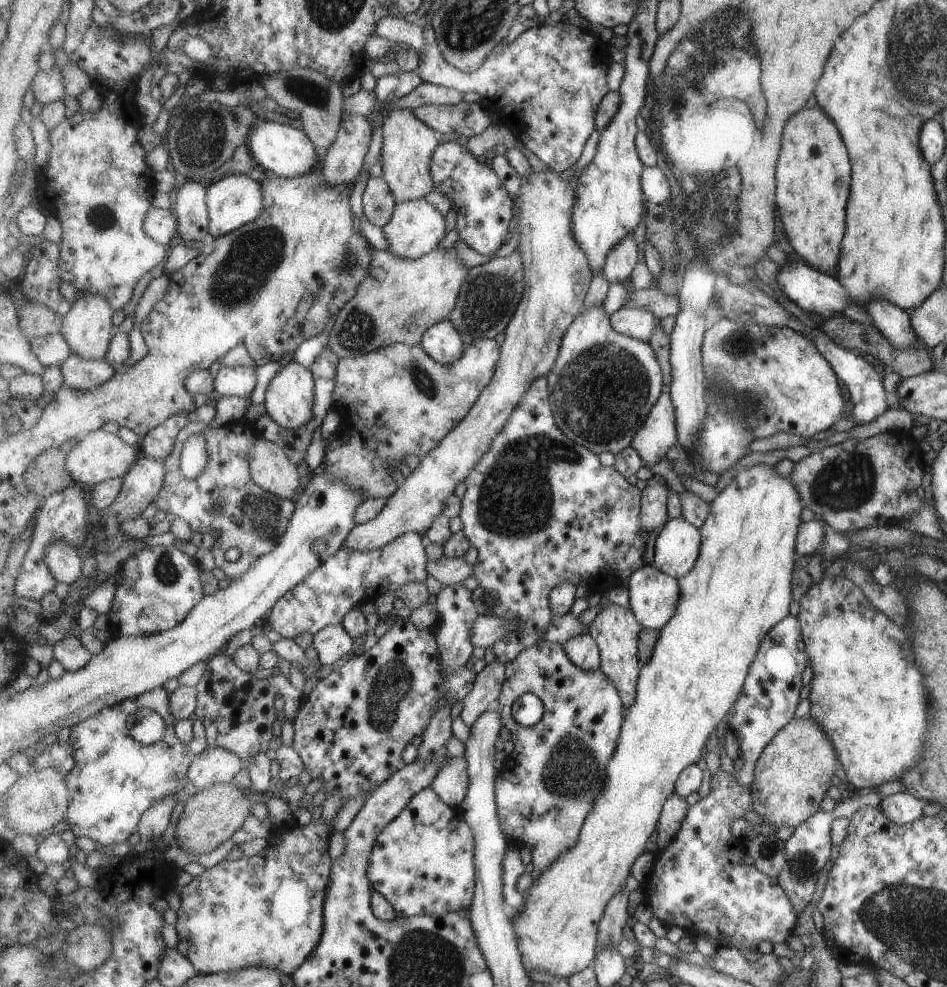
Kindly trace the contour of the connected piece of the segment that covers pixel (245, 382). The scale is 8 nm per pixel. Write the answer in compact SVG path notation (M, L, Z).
M221 366L216 376L216 390L221 396L248 398L257 386L256 366L225 367Z

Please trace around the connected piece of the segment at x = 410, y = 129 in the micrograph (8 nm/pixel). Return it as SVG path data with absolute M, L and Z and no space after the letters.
M393 109L382 124L383 147L381 160L384 177L390 184L397 202L423 199L434 190L432 164L435 149L441 144L442 132L424 123L411 109Z

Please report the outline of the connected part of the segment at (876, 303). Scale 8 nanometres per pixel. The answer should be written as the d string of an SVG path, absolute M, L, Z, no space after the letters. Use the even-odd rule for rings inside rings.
M883 299L868 300L865 310L871 317L871 324L879 329L893 348L904 351L918 341L910 325L909 312Z

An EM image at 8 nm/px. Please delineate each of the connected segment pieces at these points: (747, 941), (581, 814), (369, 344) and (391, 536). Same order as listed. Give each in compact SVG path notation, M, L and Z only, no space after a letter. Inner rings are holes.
M720 769L719 772L711 774L710 786L709 794L689 807L676 839L667 848L659 851L645 899L651 906L653 915L665 926L679 926L686 934L695 938L707 935L717 948L736 946L745 956L753 958L757 956L753 947L759 942L785 942L791 936L791 930L797 922L797 913L777 877L767 876L754 864L745 865L743 858L747 854L748 840L735 838L731 832L731 822L735 818L743 818L754 808L754 796L750 787L741 784L735 775Z
M541 639L523 650L506 666L506 681L498 698L504 726L512 734L515 747L497 776L498 811L507 838L525 843L537 870L546 871L561 855L573 850L579 842L587 815L606 787L607 765L617 748L626 718L626 708L614 681L601 669L579 668L567 656L564 644ZM524 693L537 694L545 705L545 714L537 724L523 726L516 722L513 705Z
M454 246L437 248L418 259L403 258L373 247L370 274L362 280L358 294L338 314L329 335L329 347L345 358L358 357L393 343L421 344L429 328L453 312L469 269Z
M553 170L532 171L529 177L522 177L518 195L518 248L524 260L526 289L506 328L494 379L466 418L437 448L421 458L419 466L387 501L383 512L376 519L355 525L343 546L349 551L358 551L360 555L365 551L374 551L409 531L425 536L435 520L444 513L457 484L465 483L475 465L490 451L494 438L505 428L531 385L552 371L569 327L585 308L594 272L587 253L572 231L576 189L569 186L569 181L561 180Z

